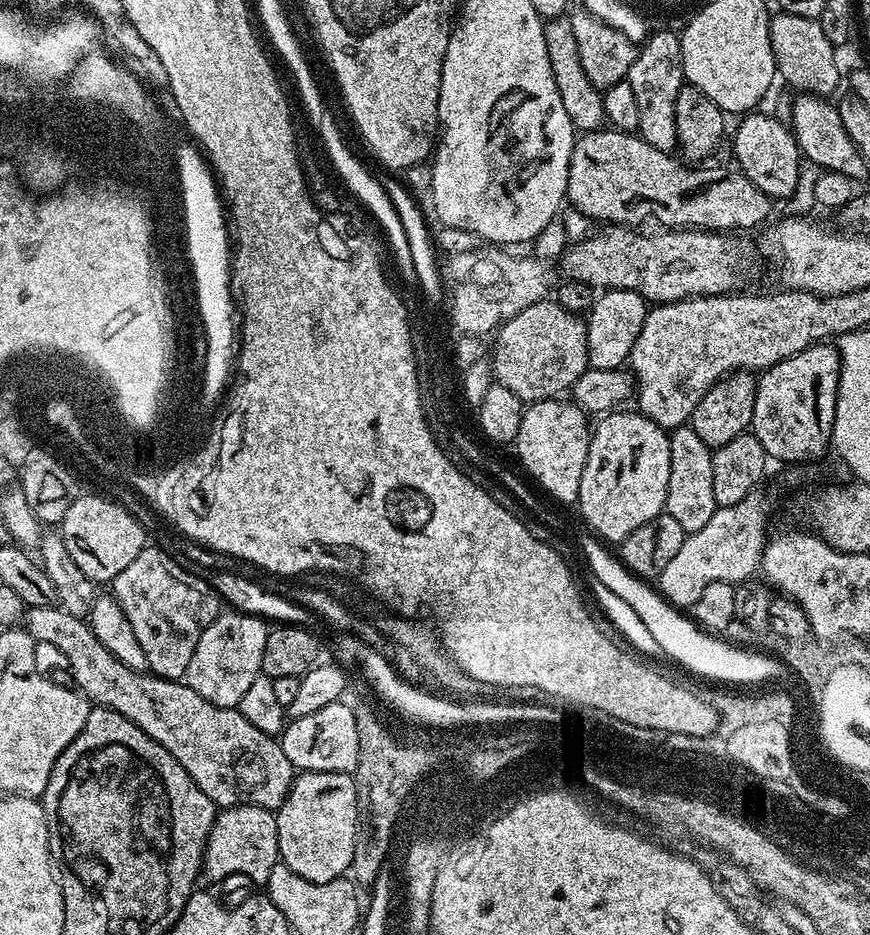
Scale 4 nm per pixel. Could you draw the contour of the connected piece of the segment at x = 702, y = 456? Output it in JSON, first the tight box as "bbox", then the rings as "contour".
{"bbox":[664,426,717,533],"contour":[[[681,426],[671,429],[668,441],[670,442],[670,482],[668,483],[668,489],[666,490],[666,502],[664,503],[664,507],[667,515],[672,516],[680,523],[680,525],[682,525],[684,533],[697,532],[698,530],[702,530],[702,526],[706,526],[706,522],[710,522],[710,518],[717,510],[716,503],[714,502],[714,466],[712,465],[713,449],[708,448],[706,442],[702,442],[702,438],[698,438],[698,434],[694,434],[694,430],[691,426]]]}

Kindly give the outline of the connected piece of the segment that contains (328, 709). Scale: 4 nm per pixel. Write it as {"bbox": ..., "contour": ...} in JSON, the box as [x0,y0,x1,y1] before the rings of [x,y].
{"bbox":[278,703,358,773],"contour":[[[344,703],[322,706],[322,710],[314,710],[314,714],[287,721],[278,739],[293,769],[300,772],[355,773],[358,762],[358,722],[354,722],[353,705]]]}

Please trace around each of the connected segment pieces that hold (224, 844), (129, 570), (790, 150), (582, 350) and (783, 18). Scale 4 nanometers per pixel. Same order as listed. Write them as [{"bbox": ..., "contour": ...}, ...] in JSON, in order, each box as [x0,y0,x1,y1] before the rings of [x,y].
[{"bbox":[203,804,278,885],"contour":[[[240,804],[237,808],[217,811],[216,820],[204,846],[203,875],[215,882],[224,881],[228,875],[248,875],[253,885],[267,885],[270,870],[278,862],[278,838],[276,837],[276,812],[270,808]]]},{"bbox":[110,546,222,680],"contour":[[[159,546],[144,547],[138,558],[110,581],[110,592],[146,654],[148,672],[163,680],[180,680],[194,658],[198,638],[221,615],[222,601],[204,576],[184,569],[179,559],[167,555]]]},{"bbox":[732,110,802,201],"contour":[[[753,110],[743,117],[744,120],[736,128],[736,137],[732,140],[732,148],[736,151],[736,160],[739,171],[762,194],[771,196],[773,201],[792,198],[798,186],[800,171],[802,169],[802,155],[793,130],[785,121],[779,120],[775,115]]]},{"bbox":[490,298,588,402],"contour":[[[545,298],[527,306],[501,324],[495,333],[496,341],[490,344],[490,363],[495,383],[506,386],[525,402],[551,400],[567,393],[574,382],[588,369],[588,326],[583,315],[571,312],[557,304],[555,299]]]},{"bbox":[770,11,840,97],"contour":[[[777,11],[770,20],[770,42],[776,59],[779,79],[785,80],[800,94],[831,97],[831,92],[840,84],[840,64],[836,61],[837,49],[822,34],[819,20],[798,18],[798,14]]]}]

